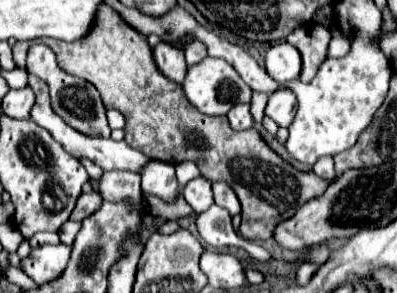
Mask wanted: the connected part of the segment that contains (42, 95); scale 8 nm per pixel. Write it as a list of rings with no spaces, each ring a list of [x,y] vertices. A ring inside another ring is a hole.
[[[28,74],[28,86],[34,90],[34,94],[36,94],[36,104],[34,104],[34,108],[32,108],[32,120],[38,124],[38,126],[42,126],[42,128],[46,128],[50,134],[52,134],[52,138],[54,140],[58,140],[64,148],[66,148],[66,152],[70,152],[72,156],[86,156],[86,158],[90,158],[96,166],[100,166],[102,170],[128,170],[128,172],[136,172],[136,174],[140,174],[142,172],[142,168],[150,162],[150,158],[146,156],[146,154],[142,154],[142,152],[138,152],[136,148],[130,148],[126,142],[114,142],[112,138],[90,138],[90,136],[84,136],[84,134],[80,134],[80,132],[76,132],[74,128],[70,128],[54,110],[52,110],[52,106],[50,106],[50,94],[48,94],[48,88],[46,88],[46,82],[44,80],[38,80],[36,76],[30,76]]]

